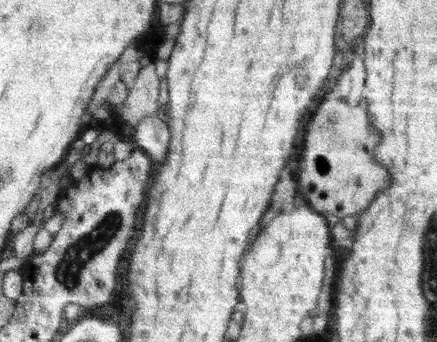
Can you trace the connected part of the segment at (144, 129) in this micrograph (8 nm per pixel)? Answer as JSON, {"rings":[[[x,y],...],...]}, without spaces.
{"rings":[[[150,115],[135,126],[135,130],[135,145],[148,151],[154,160],[165,163],[173,143],[170,123],[159,115]]]}

